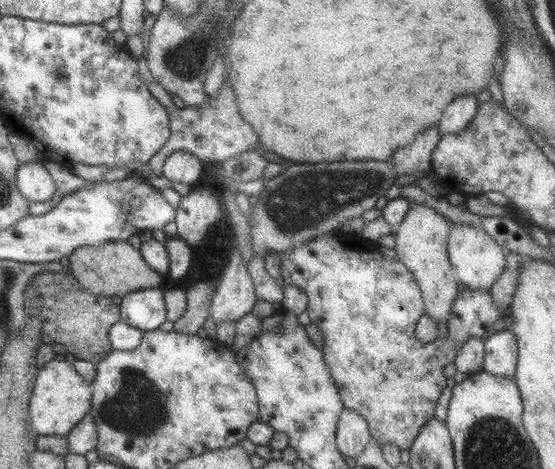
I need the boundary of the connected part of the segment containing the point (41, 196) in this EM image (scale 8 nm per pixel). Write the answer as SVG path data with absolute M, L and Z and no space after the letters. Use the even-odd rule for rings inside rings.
M24 161L16 170L16 187L26 201L49 201L56 192L52 177L42 162Z

